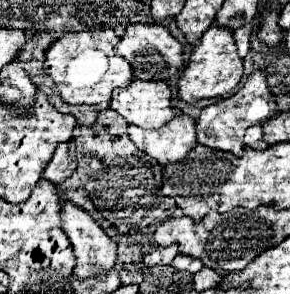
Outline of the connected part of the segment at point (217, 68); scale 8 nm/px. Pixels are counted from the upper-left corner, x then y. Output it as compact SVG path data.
M214 23L202 35L200 43L192 51L190 61L178 79L178 95L188 103L208 97L222 97L228 95L240 83L240 79L242 79L242 59L238 57L234 47L234 35L232 31L226 31L226 27L216 27Z

